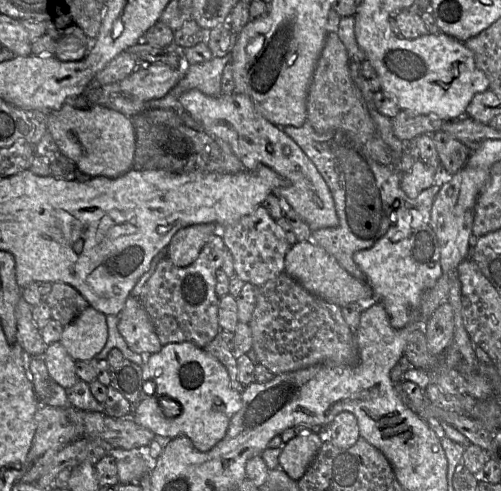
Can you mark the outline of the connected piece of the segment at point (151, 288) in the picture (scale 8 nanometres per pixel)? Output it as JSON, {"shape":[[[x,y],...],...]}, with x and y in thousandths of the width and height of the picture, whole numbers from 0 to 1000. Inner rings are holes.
{"shape":[[[439,475],[429,477],[385,536],[357,544],[331,523],[313,538],[287,578],[275,607],[325,705],[337,699],[383,697],[405,709],[437,680],[431,554],[441,548],[449,507]]]}

